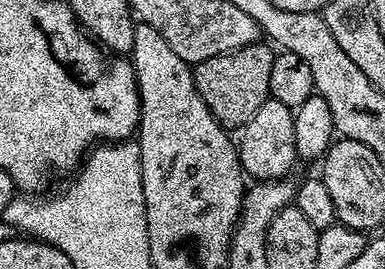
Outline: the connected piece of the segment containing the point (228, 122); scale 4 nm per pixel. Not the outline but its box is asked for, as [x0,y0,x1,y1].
[192,41,276,128]

